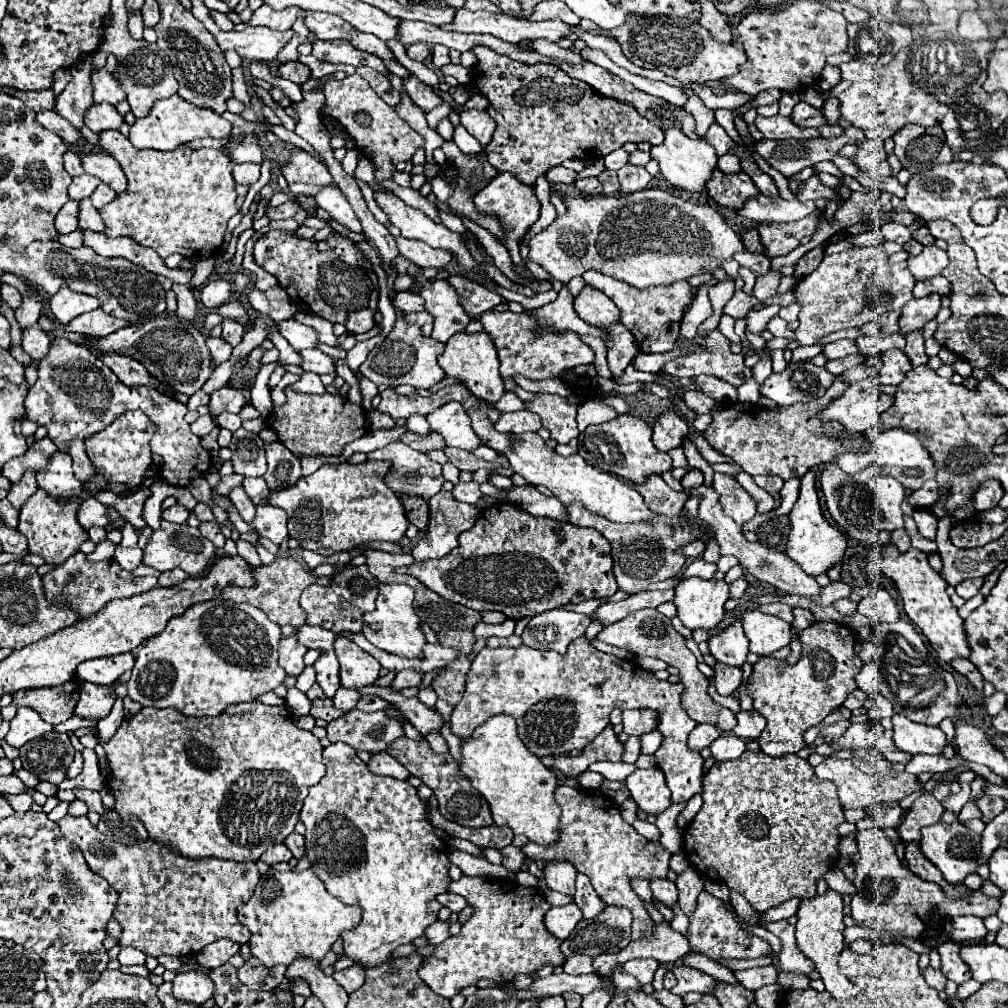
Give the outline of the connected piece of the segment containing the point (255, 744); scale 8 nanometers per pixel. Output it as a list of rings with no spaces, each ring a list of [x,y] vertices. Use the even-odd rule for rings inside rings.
[[[245,702],[237,706],[229,706],[225,714],[219,714],[217,718],[185,718],[181,712],[173,708],[165,710],[153,710],[143,708],[135,716],[127,716],[115,736],[103,744],[107,760],[109,760],[109,770],[111,774],[107,776],[107,788],[115,796],[115,812],[123,820],[131,820],[133,816],[143,822],[143,826],[149,832],[149,838],[153,838],[161,846],[169,846],[179,850],[181,854],[189,858],[221,858],[221,860],[235,860],[235,862],[257,862],[259,856],[275,844],[281,844],[295,828],[295,822],[299,820],[299,812],[303,806],[303,800],[307,796],[307,790],[325,776],[325,764],[321,762],[321,752],[323,746],[317,736],[309,730],[301,730],[295,726],[289,710],[285,706],[267,706],[261,702]]]

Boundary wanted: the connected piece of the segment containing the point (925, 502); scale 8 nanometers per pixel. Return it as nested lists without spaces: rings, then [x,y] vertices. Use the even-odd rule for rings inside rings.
[[[935,480],[925,482],[919,490],[915,490],[915,492],[907,498],[907,502],[909,502],[913,508],[931,508],[937,500],[939,500],[939,488],[937,488],[937,482],[935,482]]]

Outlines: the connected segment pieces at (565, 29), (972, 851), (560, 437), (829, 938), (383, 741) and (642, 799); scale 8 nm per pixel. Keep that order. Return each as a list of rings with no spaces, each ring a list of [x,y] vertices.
[[[467,8],[457,10],[453,22],[443,24],[443,30],[453,30],[453,32],[479,32],[479,34],[493,34],[505,42],[517,44],[523,38],[529,40],[553,40],[557,42],[559,38],[567,36],[571,30],[565,22],[561,20],[545,20],[545,22],[531,22],[527,18],[513,18],[497,12],[487,12],[487,10],[477,10],[471,12]]]
[[[937,822],[923,830],[921,852],[941,870],[943,878],[949,884],[961,884],[965,880],[965,876],[977,872],[977,868],[979,868],[977,860],[981,854],[981,838],[979,838],[979,834],[973,834],[969,828],[965,828],[959,822],[953,822],[953,824]]]
[[[543,392],[533,402],[527,402],[527,410],[541,416],[543,428],[551,432],[551,438],[557,444],[567,444],[571,438],[577,438],[579,434],[575,424],[577,406],[569,404],[567,398]]]
[[[827,890],[821,896],[809,898],[809,900],[801,900],[801,906],[797,910],[797,946],[803,950],[805,956],[809,956],[815,962],[817,972],[821,974],[821,980],[825,982],[825,990],[833,994],[833,998],[841,998],[841,1000],[849,1000],[855,998],[861,990],[839,972],[839,954],[845,948],[843,944],[843,898],[839,892],[835,890]]]
[[[351,710],[327,724],[327,738],[331,742],[341,740],[355,750],[379,754],[385,752],[397,738],[405,736],[403,722],[405,716],[399,714],[399,718],[391,718],[385,714],[385,710],[379,712]]]
[[[659,768],[635,770],[625,780],[625,786],[629,788],[631,798],[645,814],[659,816],[665,808],[671,806],[671,794],[665,782],[665,774]]]

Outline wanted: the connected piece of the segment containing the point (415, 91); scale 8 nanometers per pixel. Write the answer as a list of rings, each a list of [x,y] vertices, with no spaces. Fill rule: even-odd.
[[[415,76],[405,78],[405,80],[403,80],[403,86],[405,86],[405,90],[409,92],[409,96],[413,98],[413,102],[415,102],[423,112],[431,112],[433,108],[437,108],[437,106],[443,104],[443,100],[441,100],[427,84],[423,84],[421,80],[417,80]]]

